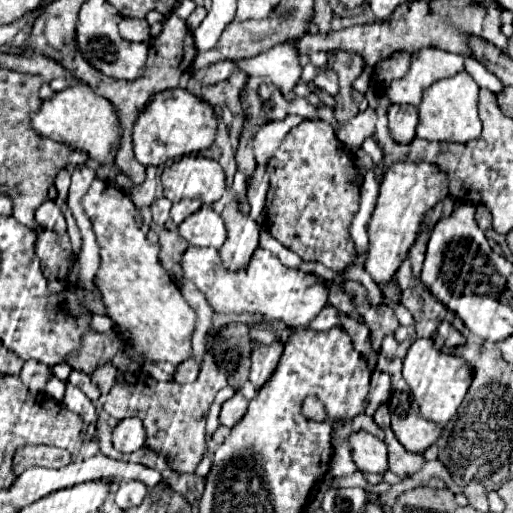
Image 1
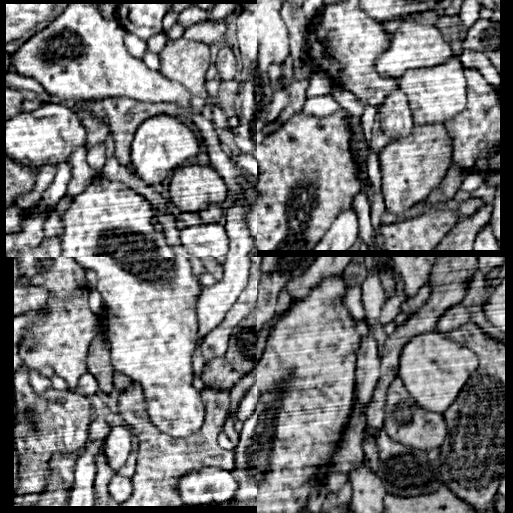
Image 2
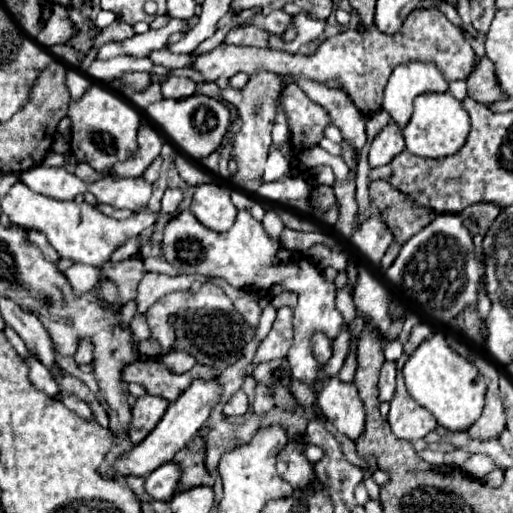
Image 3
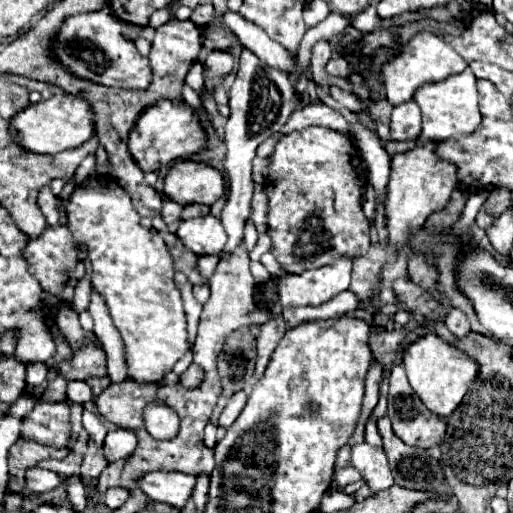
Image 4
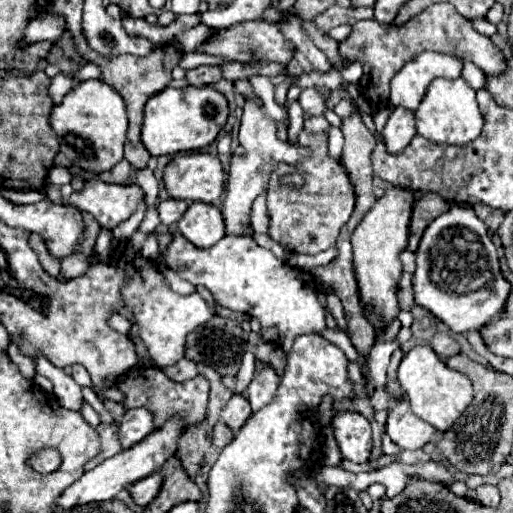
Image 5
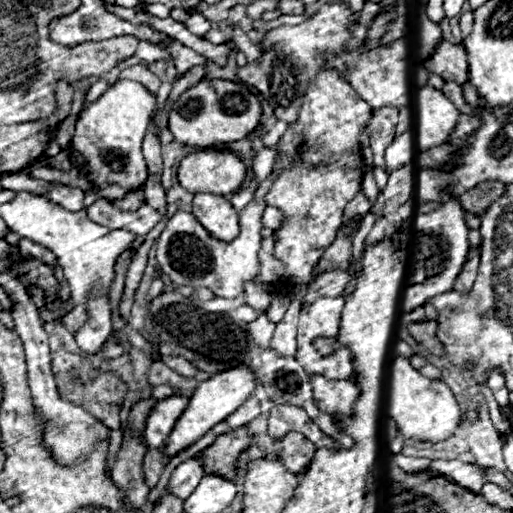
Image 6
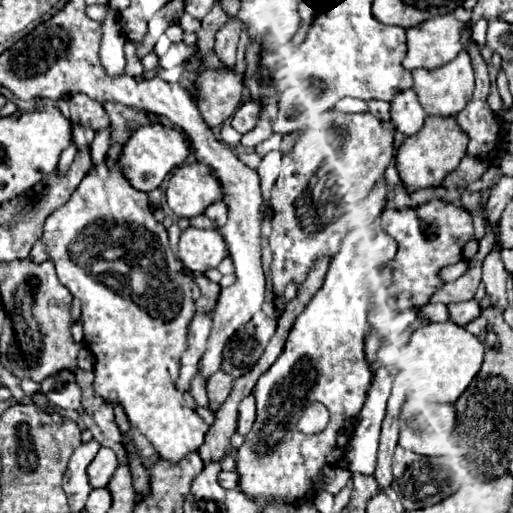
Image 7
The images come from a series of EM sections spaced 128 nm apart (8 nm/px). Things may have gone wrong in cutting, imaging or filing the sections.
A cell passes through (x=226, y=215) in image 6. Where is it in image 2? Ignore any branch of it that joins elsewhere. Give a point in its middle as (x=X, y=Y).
(x=206, y=244)

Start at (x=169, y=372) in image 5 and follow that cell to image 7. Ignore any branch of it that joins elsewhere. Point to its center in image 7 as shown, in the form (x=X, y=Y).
(x=219, y=388)

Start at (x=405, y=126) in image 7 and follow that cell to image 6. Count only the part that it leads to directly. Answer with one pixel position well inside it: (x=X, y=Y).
(x=403, y=151)

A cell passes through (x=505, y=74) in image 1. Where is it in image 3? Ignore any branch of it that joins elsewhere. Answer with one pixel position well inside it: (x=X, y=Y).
(x=362, y=60)

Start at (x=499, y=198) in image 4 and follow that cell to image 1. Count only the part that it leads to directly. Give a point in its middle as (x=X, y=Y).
(x=484, y=220)

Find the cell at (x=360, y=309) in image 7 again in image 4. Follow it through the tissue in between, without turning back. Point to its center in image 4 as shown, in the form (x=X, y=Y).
(x=271, y=472)

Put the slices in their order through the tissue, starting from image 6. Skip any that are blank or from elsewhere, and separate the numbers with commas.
6, 3, 5, 1, 4, 2, 7

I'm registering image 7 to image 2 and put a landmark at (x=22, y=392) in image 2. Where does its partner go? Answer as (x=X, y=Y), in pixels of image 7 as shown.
(x=12, y=406)

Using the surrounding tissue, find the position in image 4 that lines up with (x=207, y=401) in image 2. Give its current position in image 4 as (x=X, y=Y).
(x=194, y=409)

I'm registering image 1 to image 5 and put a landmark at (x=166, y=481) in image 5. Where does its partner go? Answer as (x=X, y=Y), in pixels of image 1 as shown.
(x=166, y=481)

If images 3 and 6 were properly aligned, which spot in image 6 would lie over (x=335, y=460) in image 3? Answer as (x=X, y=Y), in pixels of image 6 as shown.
(x=360, y=463)

